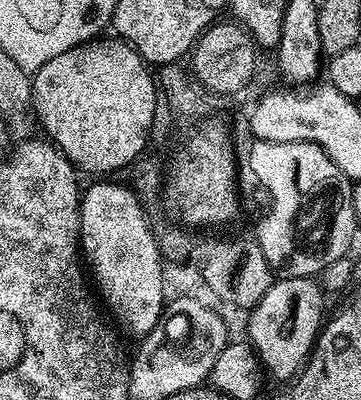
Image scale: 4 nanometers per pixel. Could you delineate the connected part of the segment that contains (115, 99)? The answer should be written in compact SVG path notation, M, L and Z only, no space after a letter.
M113 35L104 37L83 42L73 49L73 53L65 53L65 57L57 57L57 61L49 61L49 65L42 67L40 75L35 75L35 112L41 113L43 127L49 128L52 137L57 137L61 149L65 149L67 159L72 159L77 161L77 165L82 165L86 175L105 175L101 173L113 173L116 169L121 168L124 170L146 152L145 140L149 137L149 128L152 127L153 116L157 113L157 97L159 101L159 89L155 84L154 74L151 72L150 66L145 64L145 60L127 42Z

